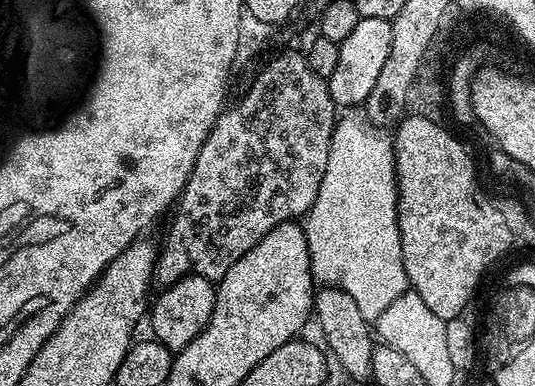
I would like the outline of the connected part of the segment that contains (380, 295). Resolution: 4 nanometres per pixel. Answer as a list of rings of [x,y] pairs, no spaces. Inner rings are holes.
[[[355,113],[348,114],[339,119],[332,133],[332,143],[330,144],[330,156],[326,156],[326,172],[322,176],[322,184],[318,188],[318,196],[314,200],[314,204],[309,208],[306,221],[303,223],[304,235],[308,241],[308,250],[310,252],[310,260],[312,261],[312,276],[317,283],[327,284],[329,287],[340,287],[348,296],[358,304],[359,311],[367,320],[374,320],[382,312],[386,312],[386,308],[390,308],[390,304],[394,304],[394,300],[398,300],[398,296],[402,296],[404,291],[409,289],[408,277],[406,276],[406,268],[402,264],[402,240],[398,232],[398,208],[396,207],[396,161],[394,160],[394,152],[392,151],[392,139],[387,129],[374,126],[371,122],[363,117],[357,116]]]

